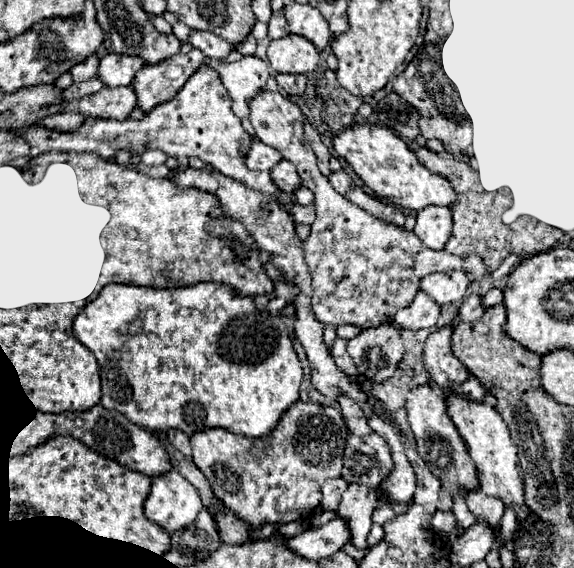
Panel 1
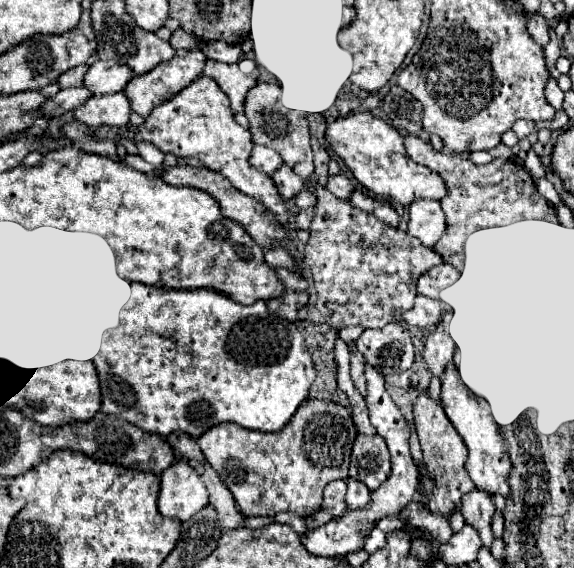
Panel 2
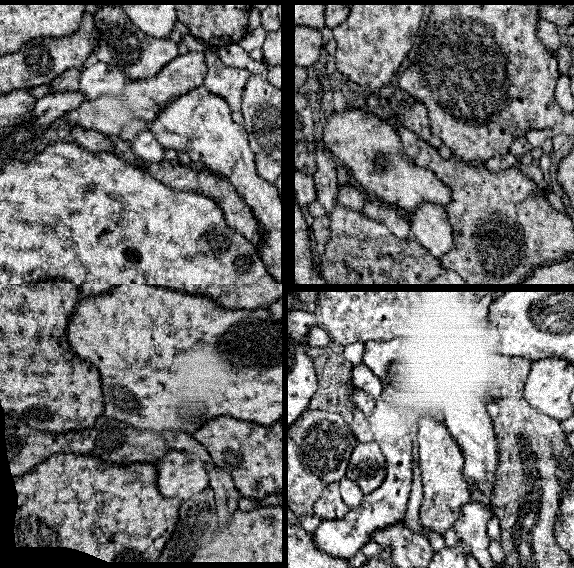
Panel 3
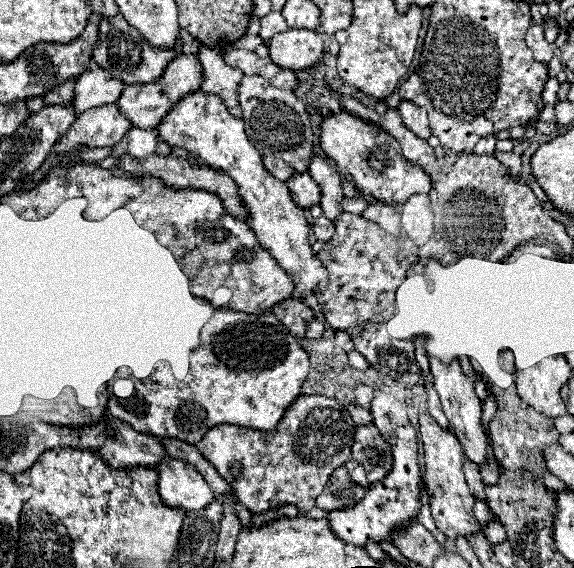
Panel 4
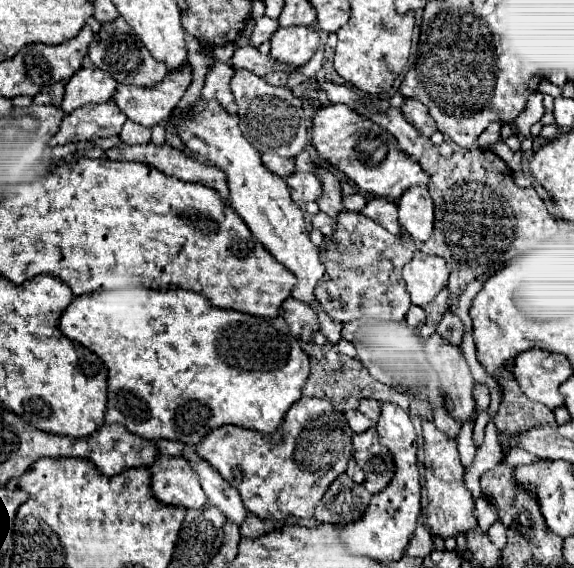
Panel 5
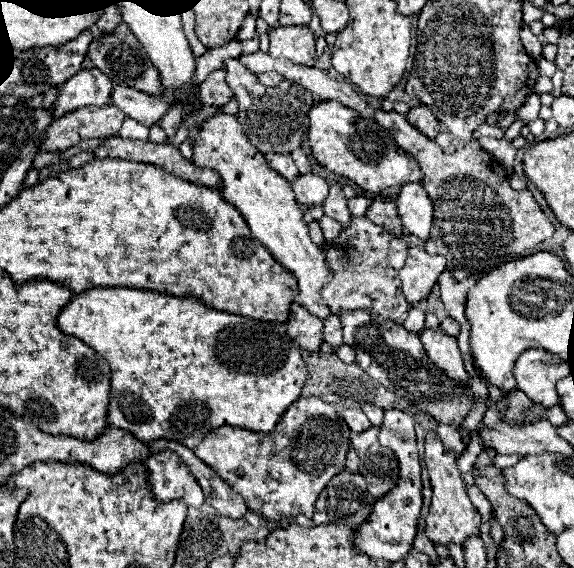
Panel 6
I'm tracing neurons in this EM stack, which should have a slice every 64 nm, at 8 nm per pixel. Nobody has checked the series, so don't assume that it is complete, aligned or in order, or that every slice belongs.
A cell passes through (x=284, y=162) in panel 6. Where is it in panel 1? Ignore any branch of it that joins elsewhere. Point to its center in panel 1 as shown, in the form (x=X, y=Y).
(x=262, y=158)

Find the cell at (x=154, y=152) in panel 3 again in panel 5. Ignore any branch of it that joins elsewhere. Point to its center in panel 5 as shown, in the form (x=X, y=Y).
(x=133, y=134)

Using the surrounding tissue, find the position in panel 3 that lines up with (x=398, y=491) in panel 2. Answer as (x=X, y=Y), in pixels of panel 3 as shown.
(x=391, y=498)

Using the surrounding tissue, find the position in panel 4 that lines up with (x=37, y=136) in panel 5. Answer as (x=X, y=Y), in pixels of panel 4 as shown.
(x=38, y=147)

